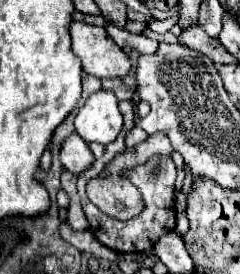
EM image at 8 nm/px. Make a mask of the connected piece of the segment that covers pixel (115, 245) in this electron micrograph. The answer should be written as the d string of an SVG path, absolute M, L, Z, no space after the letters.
M124 100L124 102L118 104L118 108L120 108L120 112L122 112L122 116L124 116L122 132L118 134L118 138L116 138L114 142L110 142L110 144L106 146L104 156L98 158L98 160L94 160L94 164L92 164L86 172L82 172L82 174L78 176L78 194L80 194L80 198L82 198L84 214L86 214L88 222L90 222L90 232L92 232L104 246L108 246L110 250L114 250L114 252L118 252L118 254L126 254L126 252L138 252L138 254L140 254L140 252L152 248L154 242L156 242L164 232L174 230L174 222L176 222L176 212L174 212L174 182L176 182L178 170L176 170L176 164L172 162L170 156L154 156L154 160L148 160L146 164L140 164L138 168L126 168L126 172L120 172L120 176L122 176L122 178L128 178L128 180L142 192L142 196L144 196L144 210L142 210L138 216L134 216L134 218L130 218L130 220L126 220L126 222L120 222L120 220L116 220L116 218L106 216L104 212L100 212L100 210L86 198L86 192L84 192L86 182L88 182L90 178L98 176L100 170L112 160L112 156L118 154L118 152L122 152L122 150L126 148L126 146L124 146L124 136L126 136L126 132L128 132L130 128L134 128L134 104L128 102L128 100Z

